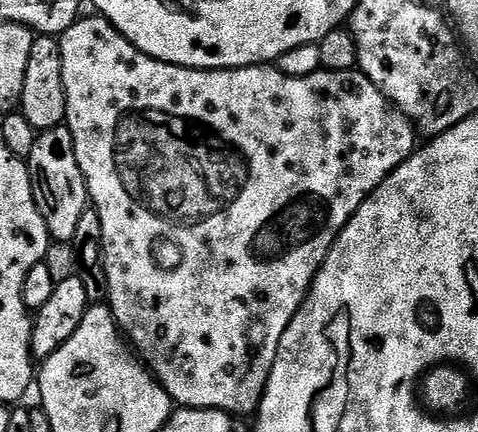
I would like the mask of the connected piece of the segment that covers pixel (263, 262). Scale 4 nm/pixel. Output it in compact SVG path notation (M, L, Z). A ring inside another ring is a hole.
M100 16L95 18L78 17L77 21L71 24L71 28L67 28L65 33L60 35L59 41L63 52L63 88L67 92L65 125L68 126L73 137L75 160L79 160L79 168L85 177L85 187L89 189L90 203L97 211L99 224L103 224L103 252L105 253L105 271L109 285L107 305L113 311L113 319L117 321L122 335L131 343L132 349L140 355L144 365L148 367L153 377L160 382L162 388L169 393L169 397L178 407L191 410L225 410L234 416L256 415L261 398L265 395L267 380L271 376L271 368L275 364L275 356L279 352L279 344L283 340L283 332L287 332L287 324L291 324L295 312L305 302L309 289L313 286L317 269L325 263L325 258L329 254L334 240L341 235L342 228L349 223L353 213L366 202L371 196L371 192L375 192L375 188L379 188L379 184L383 184L383 180L387 180L387 176L391 172L395 172L395 168L403 165L414 150L418 149L419 131L417 127L400 108L386 99L385 94L378 86L373 84L358 69L333 72L322 68L316 74L302 78L287 76L273 64L240 66L237 70L189 70L185 66L176 66L170 62L161 62L157 58L147 56L142 50L132 46L110 22Z

